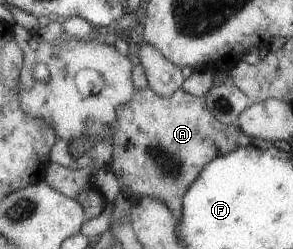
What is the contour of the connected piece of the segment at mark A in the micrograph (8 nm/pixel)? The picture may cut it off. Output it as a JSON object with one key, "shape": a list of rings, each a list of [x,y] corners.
{"shape":[[[148,87],[136,90],[130,101],[117,107],[115,115],[118,119],[113,122],[113,131],[108,132],[112,146],[111,163],[108,168],[116,176],[120,187],[128,187],[131,202],[144,196],[162,200],[175,215],[177,223],[182,213],[182,197],[187,187],[198,177],[200,170],[211,159],[250,143],[250,139],[236,124],[222,125],[211,114],[204,97],[190,95],[181,87],[166,98],[156,95]]]}

